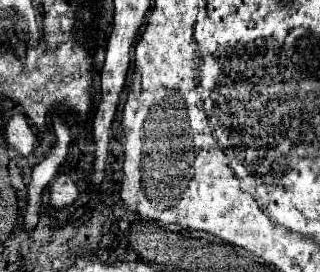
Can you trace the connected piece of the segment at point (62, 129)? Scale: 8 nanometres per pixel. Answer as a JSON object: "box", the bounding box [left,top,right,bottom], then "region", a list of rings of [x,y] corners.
{"box":[24,116,70,230],"region":[[[56,116],[54,118],[54,134],[56,134],[56,146],[48,152],[48,156],[34,166],[32,180],[28,186],[28,206],[24,210],[24,228],[32,230],[38,222],[38,208],[40,208],[40,196],[42,190],[48,186],[48,182],[56,176],[58,166],[64,162],[68,154],[70,144],[70,130],[68,126]]]}

